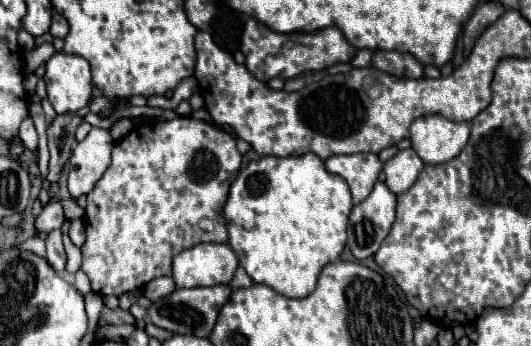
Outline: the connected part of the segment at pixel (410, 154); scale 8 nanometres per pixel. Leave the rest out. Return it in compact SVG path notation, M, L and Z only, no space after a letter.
M412 148L400 150L394 158L390 158L384 164L386 186L394 194L404 194L416 182L422 168L424 168L424 162L418 158L418 154Z

